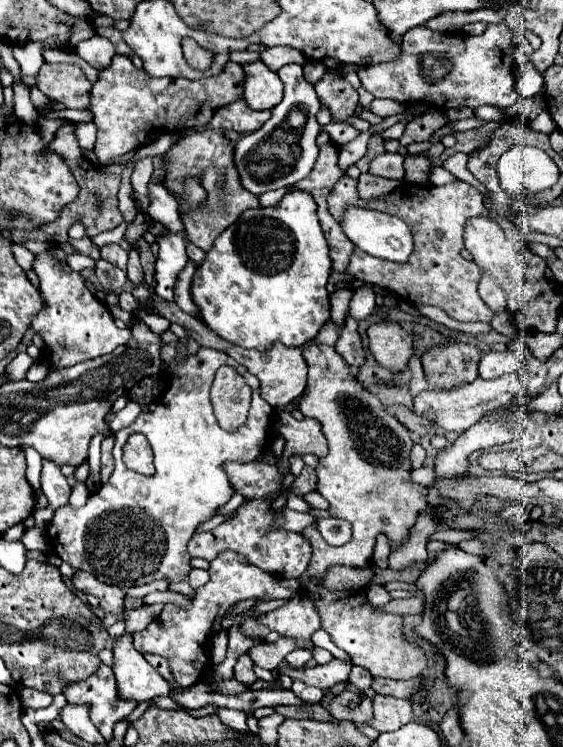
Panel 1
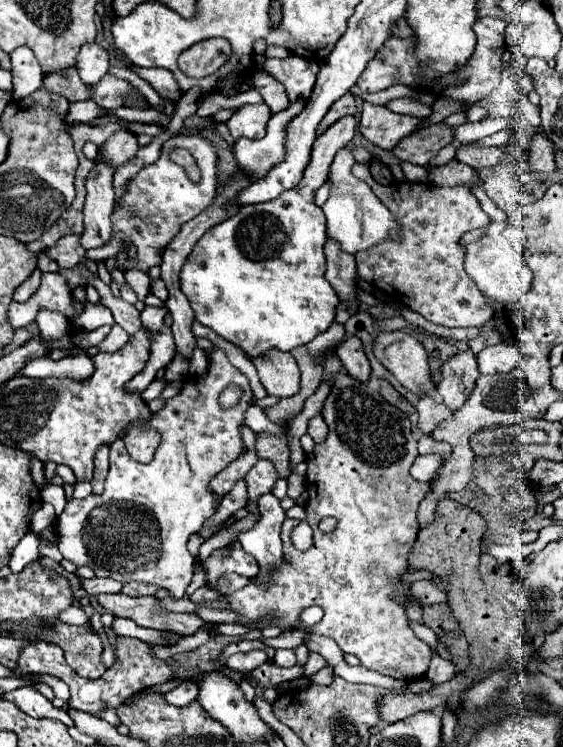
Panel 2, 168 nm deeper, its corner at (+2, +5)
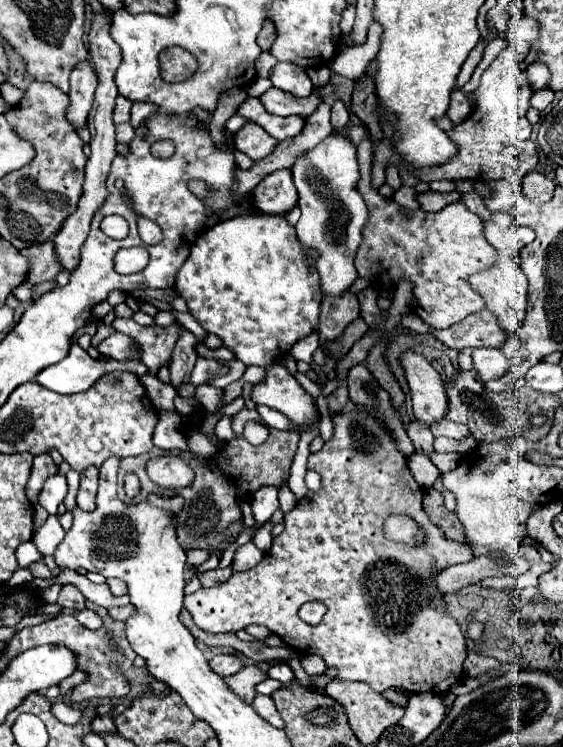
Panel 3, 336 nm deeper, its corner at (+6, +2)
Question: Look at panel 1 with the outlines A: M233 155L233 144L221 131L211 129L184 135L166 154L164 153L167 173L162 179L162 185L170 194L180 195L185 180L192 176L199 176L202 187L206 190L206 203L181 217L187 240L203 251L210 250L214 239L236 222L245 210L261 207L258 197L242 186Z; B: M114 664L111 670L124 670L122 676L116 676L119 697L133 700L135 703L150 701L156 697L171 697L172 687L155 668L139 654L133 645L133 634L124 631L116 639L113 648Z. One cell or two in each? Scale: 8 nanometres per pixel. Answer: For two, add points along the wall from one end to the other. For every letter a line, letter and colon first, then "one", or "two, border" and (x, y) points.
A: one
B: one

